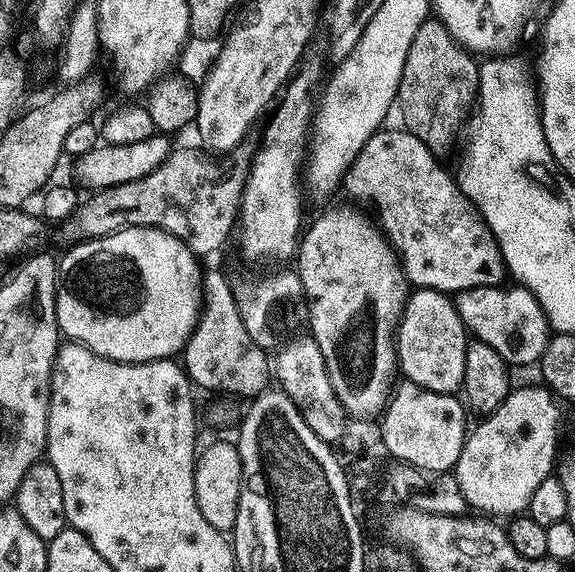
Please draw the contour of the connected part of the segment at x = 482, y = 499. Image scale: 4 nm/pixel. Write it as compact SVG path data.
M513 387L508 397L491 414L485 415L473 432L471 429L465 435L454 475L469 509L477 508L472 510L492 518L511 518L527 509L530 494L534 494L546 477L553 475L558 460L557 401L545 387L539 387Z

